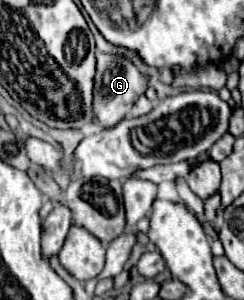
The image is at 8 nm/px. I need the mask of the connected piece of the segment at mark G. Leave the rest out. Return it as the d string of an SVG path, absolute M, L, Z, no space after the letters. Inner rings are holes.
M96 53L98 59L98 71L96 71L96 85L94 85L94 115L96 121L102 125L114 125L120 119L124 119L136 99L144 95L144 89L148 87L148 77L138 71L138 67L122 55L112 55L112 53Z

